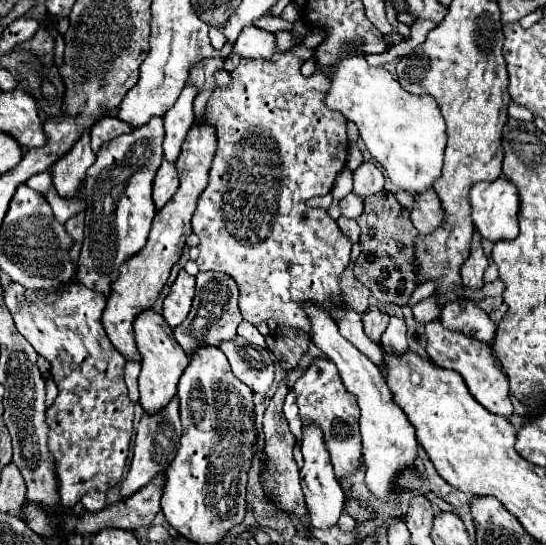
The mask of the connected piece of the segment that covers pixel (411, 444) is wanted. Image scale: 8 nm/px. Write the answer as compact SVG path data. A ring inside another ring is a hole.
M304 304L304 312L310 320L310 340L318 346L320 352L328 356L330 362L336 364L342 384L350 394L358 398L360 406L360 436L362 436L362 456L366 462L366 484L370 492L380 500L396 500L398 492L394 490L396 474L412 466L416 460L418 442L414 436L412 424L408 424L408 418L404 418L404 412L398 408L398 404L392 402L392 394L386 386L386 380L364 354L358 352L348 340L344 340L336 328L336 322L330 318L330 312L322 310L318 304Z

